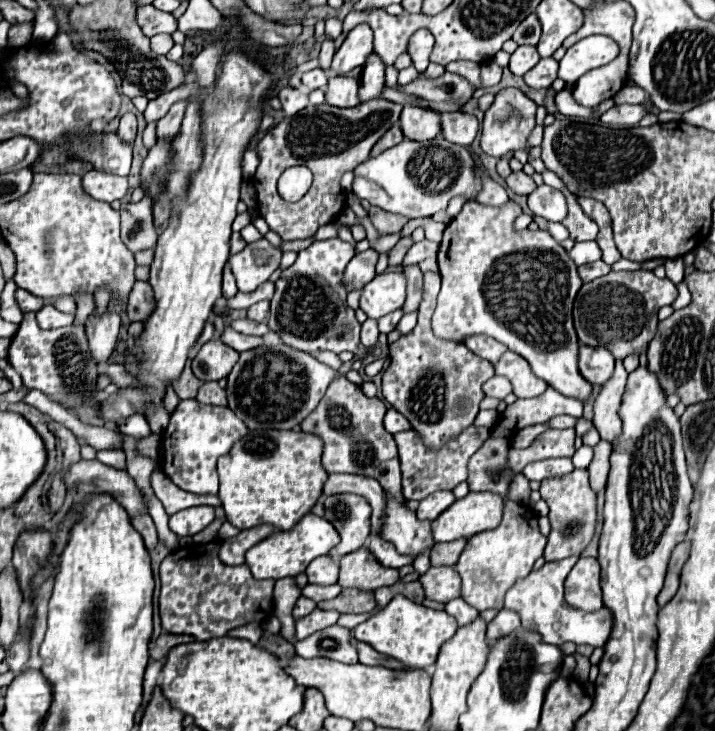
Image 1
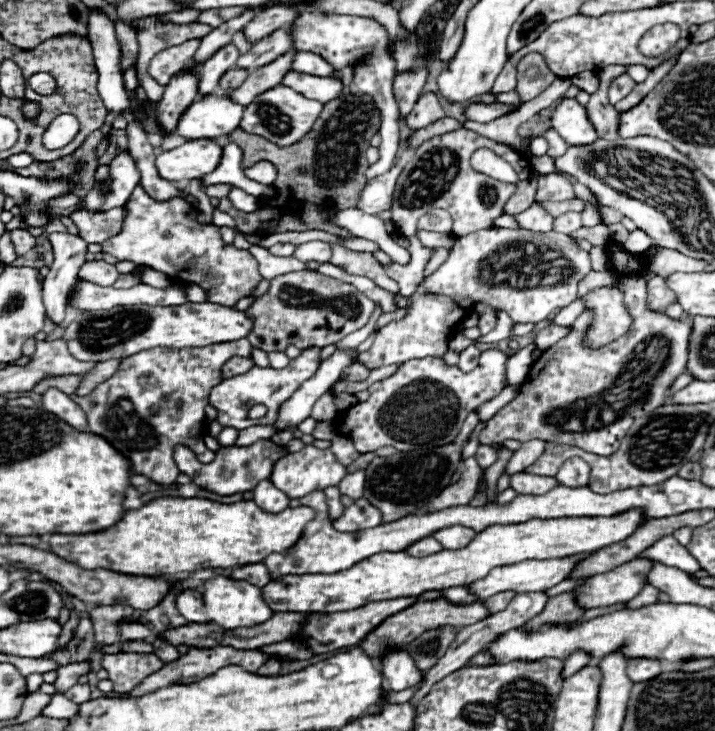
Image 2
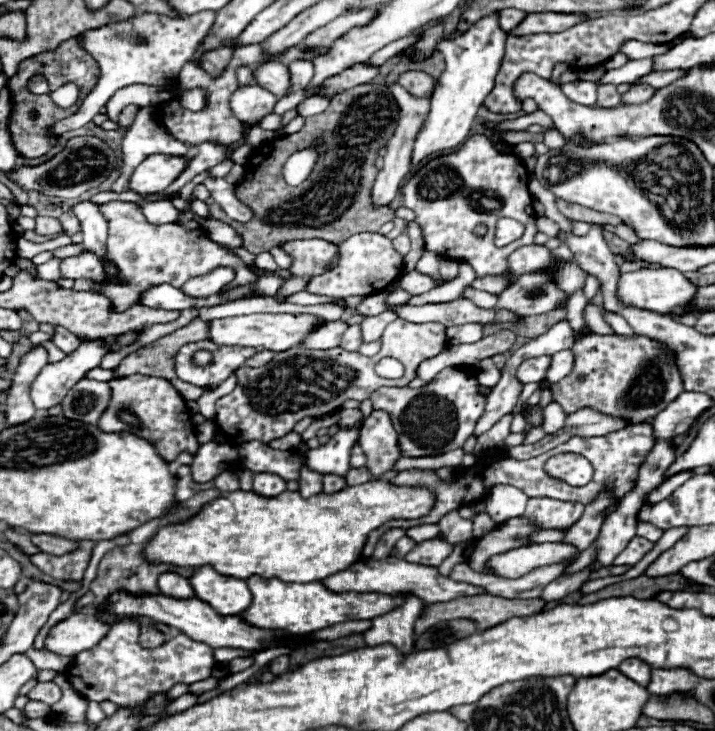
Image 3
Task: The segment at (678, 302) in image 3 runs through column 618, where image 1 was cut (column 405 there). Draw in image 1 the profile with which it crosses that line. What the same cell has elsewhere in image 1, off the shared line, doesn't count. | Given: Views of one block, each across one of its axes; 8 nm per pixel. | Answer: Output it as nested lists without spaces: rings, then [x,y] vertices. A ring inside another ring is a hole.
[[[404,272],[378,274],[360,296],[360,308],[368,318],[382,318],[394,310],[400,310],[406,300],[406,276]]]

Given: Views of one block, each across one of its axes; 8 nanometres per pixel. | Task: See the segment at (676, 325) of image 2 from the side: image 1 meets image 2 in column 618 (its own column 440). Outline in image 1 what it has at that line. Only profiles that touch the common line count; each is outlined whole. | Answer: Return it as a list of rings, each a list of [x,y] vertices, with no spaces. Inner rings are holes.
[[[426,272],[418,324],[410,334],[404,334],[400,340],[390,344],[390,366],[382,376],[384,400],[404,414],[412,428],[420,432],[424,442],[434,450],[474,422],[480,410],[478,404],[484,398],[482,384],[494,376],[494,366],[488,364],[488,360],[480,360],[480,356],[468,352],[464,344],[434,336],[430,318],[436,308],[438,292],[438,272]]]

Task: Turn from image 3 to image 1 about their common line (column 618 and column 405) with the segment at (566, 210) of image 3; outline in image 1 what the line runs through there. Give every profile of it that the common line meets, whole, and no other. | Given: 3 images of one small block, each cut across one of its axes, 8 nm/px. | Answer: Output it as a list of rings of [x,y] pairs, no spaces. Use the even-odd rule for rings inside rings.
[[[370,206],[368,208],[368,216],[374,224],[374,228],[384,236],[384,234],[396,234],[402,230],[402,226],[408,222],[404,220],[404,216],[392,216],[390,212],[384,212],[376,206]]]

